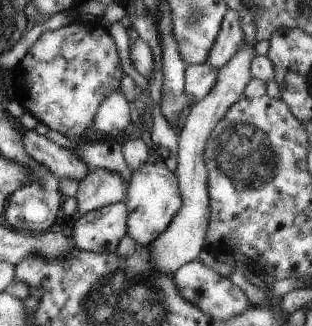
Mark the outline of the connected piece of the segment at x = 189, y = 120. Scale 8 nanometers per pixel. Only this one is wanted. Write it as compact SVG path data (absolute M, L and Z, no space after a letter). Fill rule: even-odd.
M243 40L233 56L221 68L217 69L217 78L215 78L215 82L213 82L213 86L207 91L207 94L200 98L199 102L190 105L182 117L181 127L177 132L177 158L174 170L179 196L181 196L181 208L177 210L177 214L173 216L169 226L149 243L147 262L151 264L153 270L157 270L161 274L171 274L182 264L197 260L199 252L203 249L205 232L207 232L207 226L209 226L207 170L205 170L205 160L203 160L205 144L211 129L229 110L231 104L235 104L240 99L247 82L251 80L249 62L254 55L253 47L254 44Z

